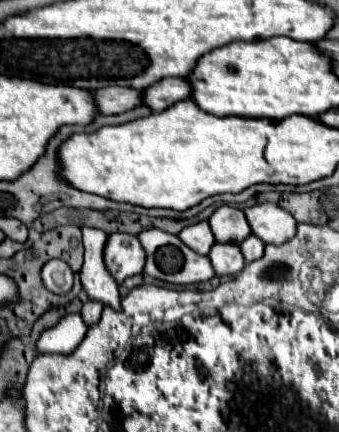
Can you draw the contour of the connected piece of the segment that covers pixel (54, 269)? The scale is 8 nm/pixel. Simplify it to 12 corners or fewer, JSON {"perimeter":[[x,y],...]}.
{"perimeter":[[62,259],[42,269],[42,281],[52,293],[72,289],[72,269]]}

